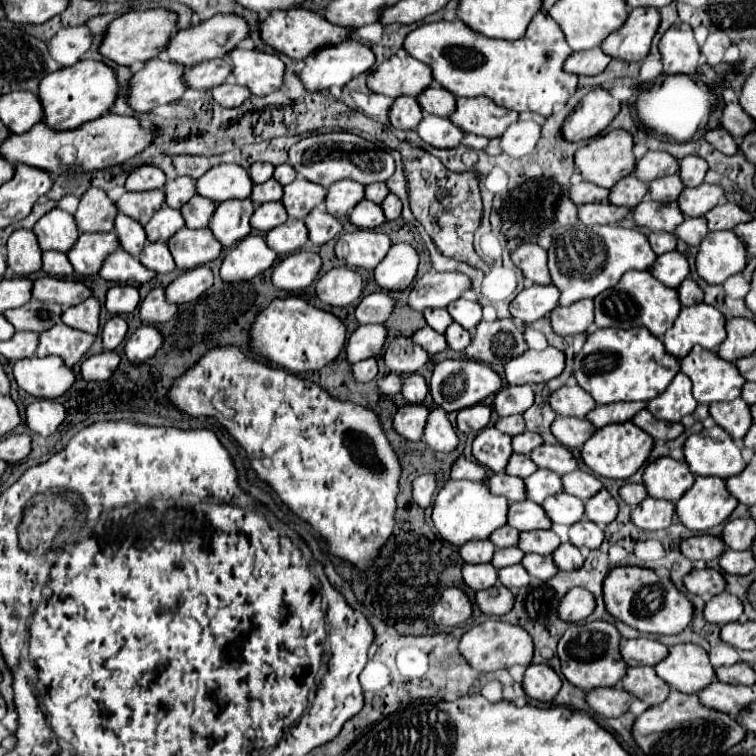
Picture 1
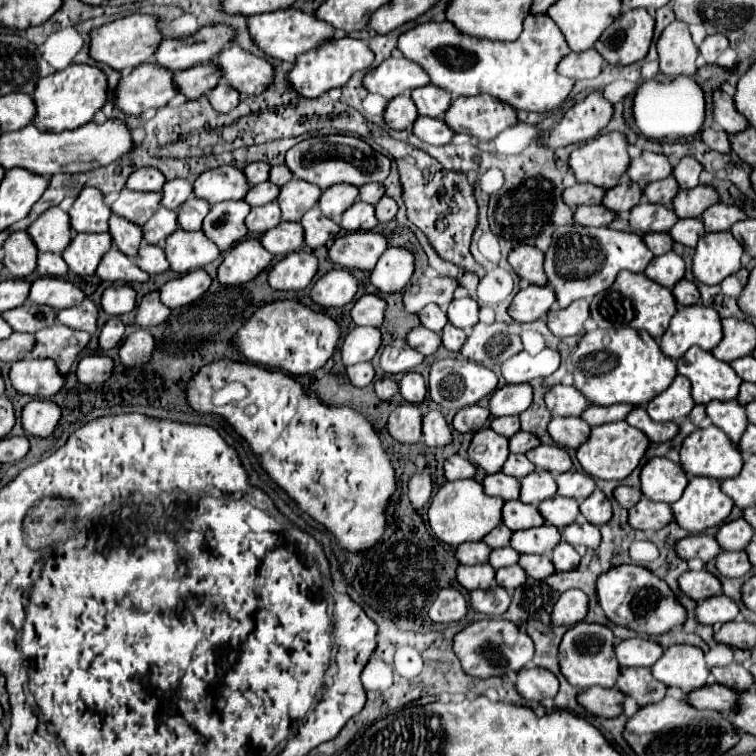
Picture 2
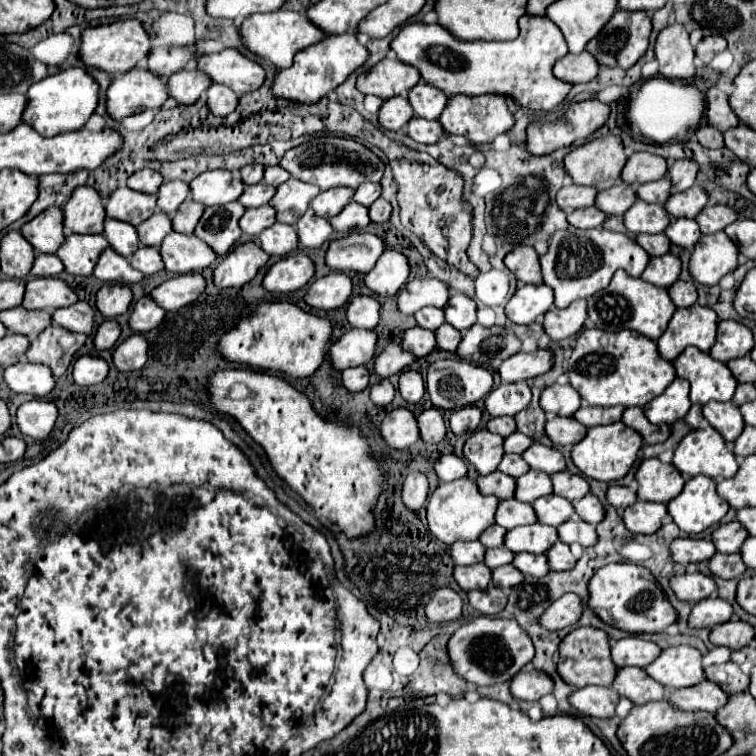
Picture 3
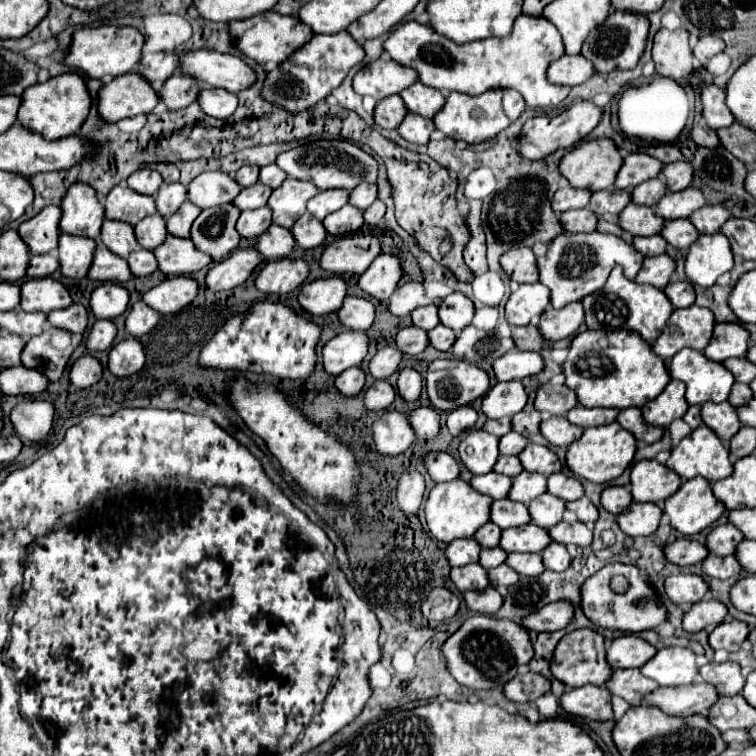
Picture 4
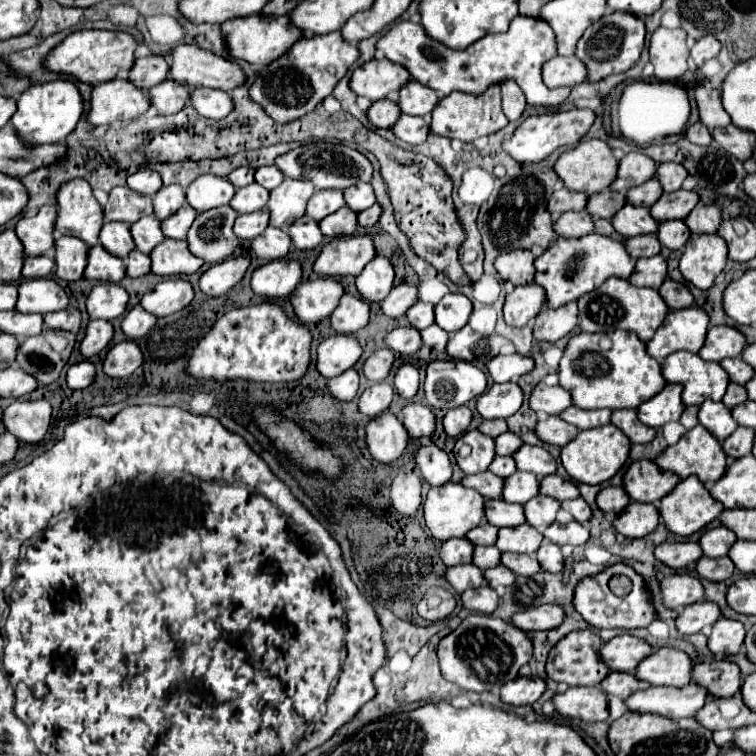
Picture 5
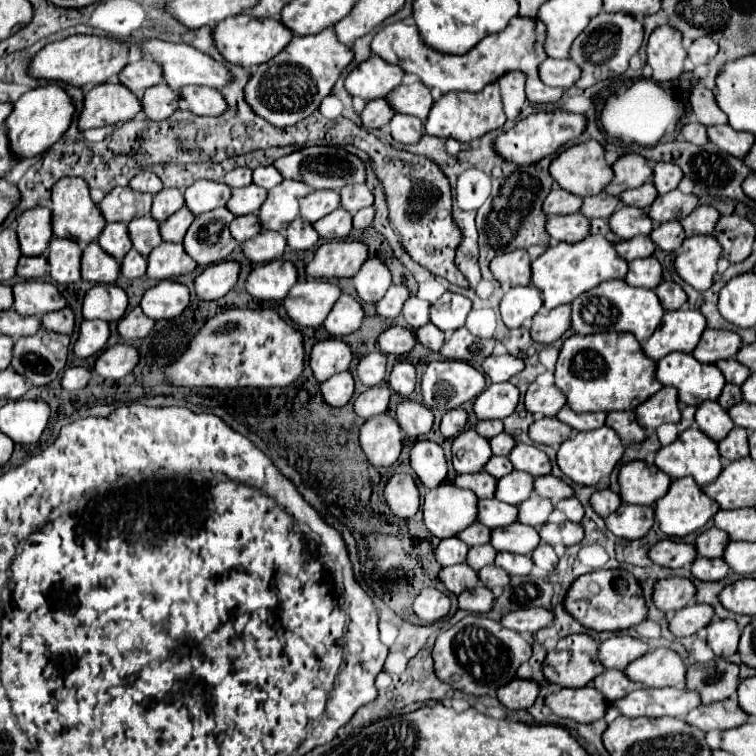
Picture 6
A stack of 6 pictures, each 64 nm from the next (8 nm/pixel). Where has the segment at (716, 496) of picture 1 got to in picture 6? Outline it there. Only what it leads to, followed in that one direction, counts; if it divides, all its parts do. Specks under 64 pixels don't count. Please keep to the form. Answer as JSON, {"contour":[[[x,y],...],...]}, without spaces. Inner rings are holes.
{"contour":[[[688,476],[670,484],[668,492],[656,502],[654,518],[664,534],[686,536],[700,530],[716,512],[718,504],[700,492],[700,486]]]}

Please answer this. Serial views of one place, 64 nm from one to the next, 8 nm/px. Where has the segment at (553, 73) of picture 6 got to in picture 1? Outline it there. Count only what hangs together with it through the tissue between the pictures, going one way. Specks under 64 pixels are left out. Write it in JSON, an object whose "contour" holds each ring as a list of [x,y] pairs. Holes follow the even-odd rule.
{"contour":[[[586,50],[586,52],[572,52],[564,62],[564,72],[576,74],[576,76],[596,76],[604,72],[610,58],[600,50]]]}

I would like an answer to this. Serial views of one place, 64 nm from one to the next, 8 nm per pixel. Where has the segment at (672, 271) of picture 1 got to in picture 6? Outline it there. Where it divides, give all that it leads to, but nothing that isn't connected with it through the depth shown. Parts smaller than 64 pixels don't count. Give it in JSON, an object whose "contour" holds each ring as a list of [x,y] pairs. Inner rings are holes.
{"contour":[[[654,256],[628,262],[628,272],[624,276],[626,284],[654,290],[660,284],[660,280],[662,280],[662,266]]]}

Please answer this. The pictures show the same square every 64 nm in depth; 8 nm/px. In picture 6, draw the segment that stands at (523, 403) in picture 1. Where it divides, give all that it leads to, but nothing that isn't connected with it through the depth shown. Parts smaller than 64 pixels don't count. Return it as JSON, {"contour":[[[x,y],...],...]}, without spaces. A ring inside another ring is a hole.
{"contour":[[[510,382],[490,384],[476,400],[474,400],[474,414],[478,420],[492,420],[492,418],[506,418],[516,410],[520,392]]]}

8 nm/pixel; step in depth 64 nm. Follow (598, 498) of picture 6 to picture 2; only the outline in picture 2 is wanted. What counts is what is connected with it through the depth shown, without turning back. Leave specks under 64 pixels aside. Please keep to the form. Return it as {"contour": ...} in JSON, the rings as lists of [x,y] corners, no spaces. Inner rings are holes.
{"contour":[[[618,486],[614,488],[614,500],[622,506],[622,508],[632,508],[638,500],[642,498],[642,492],[636,490],[636,488],[630,488],[630,486]]]}

